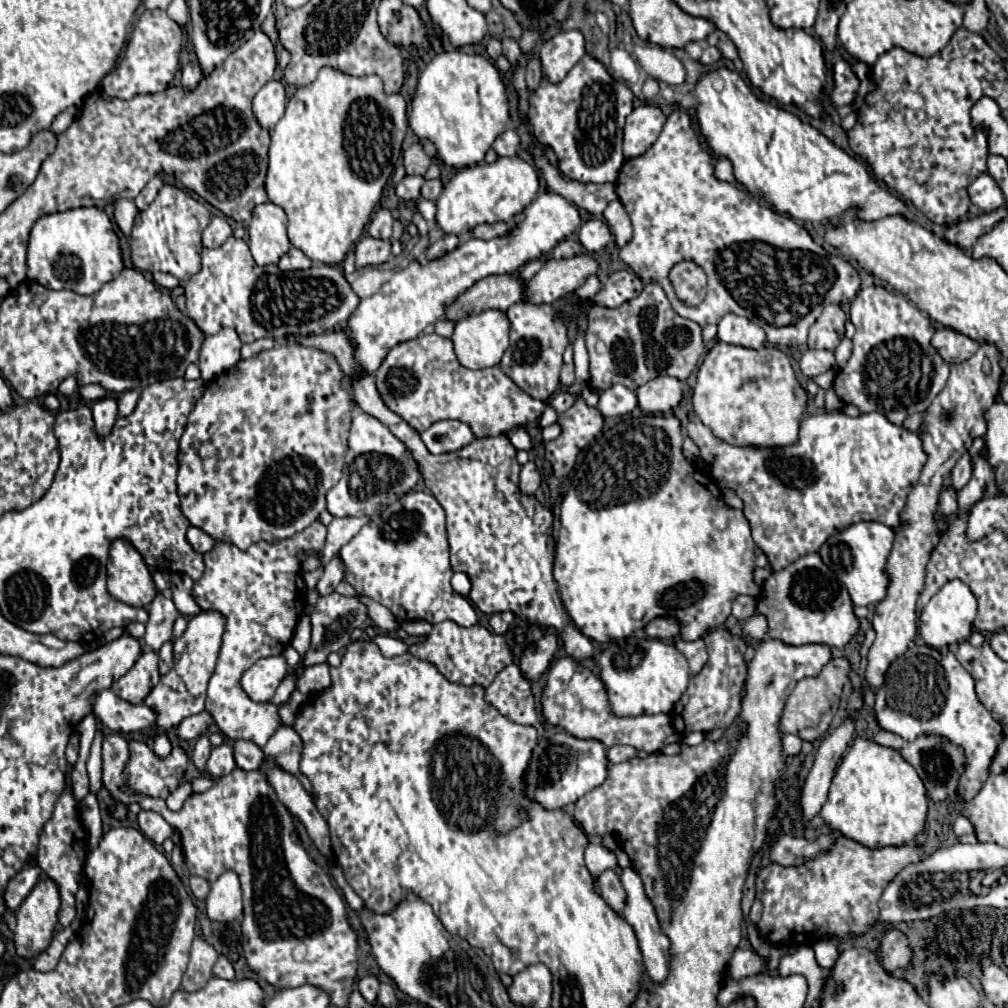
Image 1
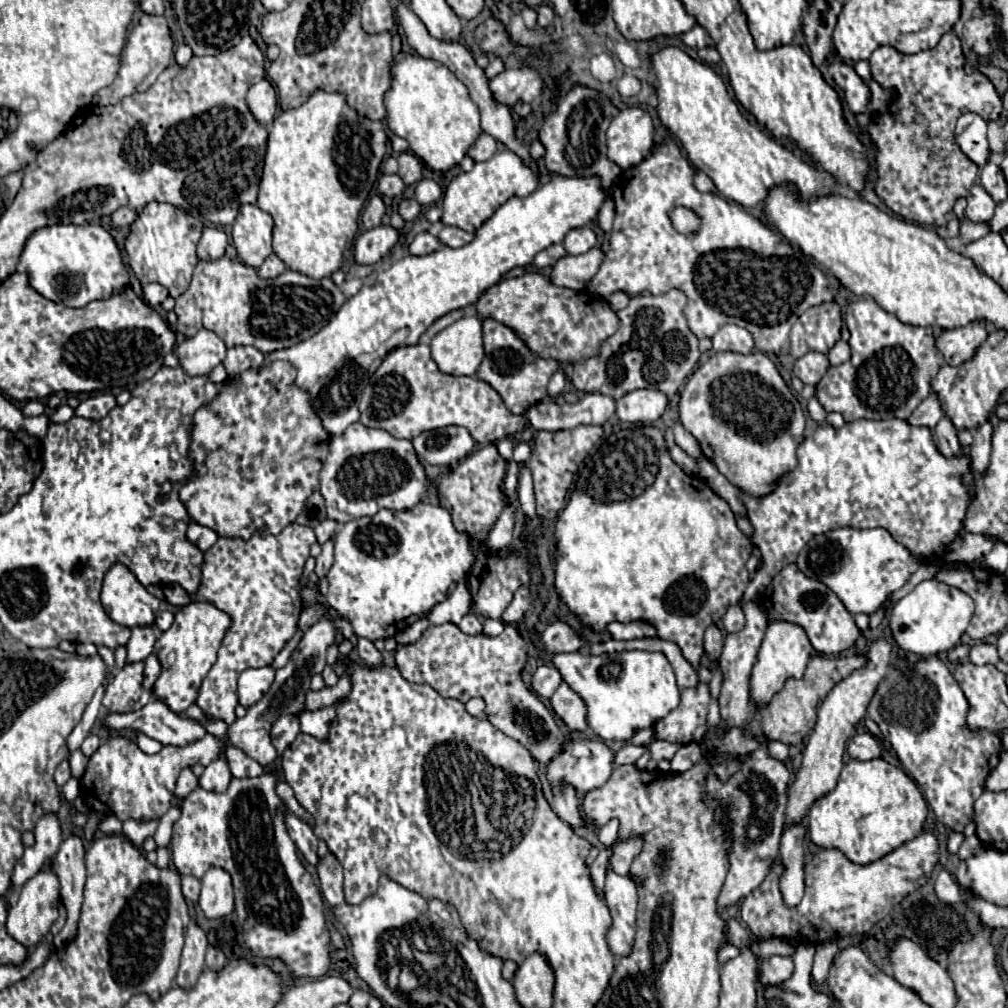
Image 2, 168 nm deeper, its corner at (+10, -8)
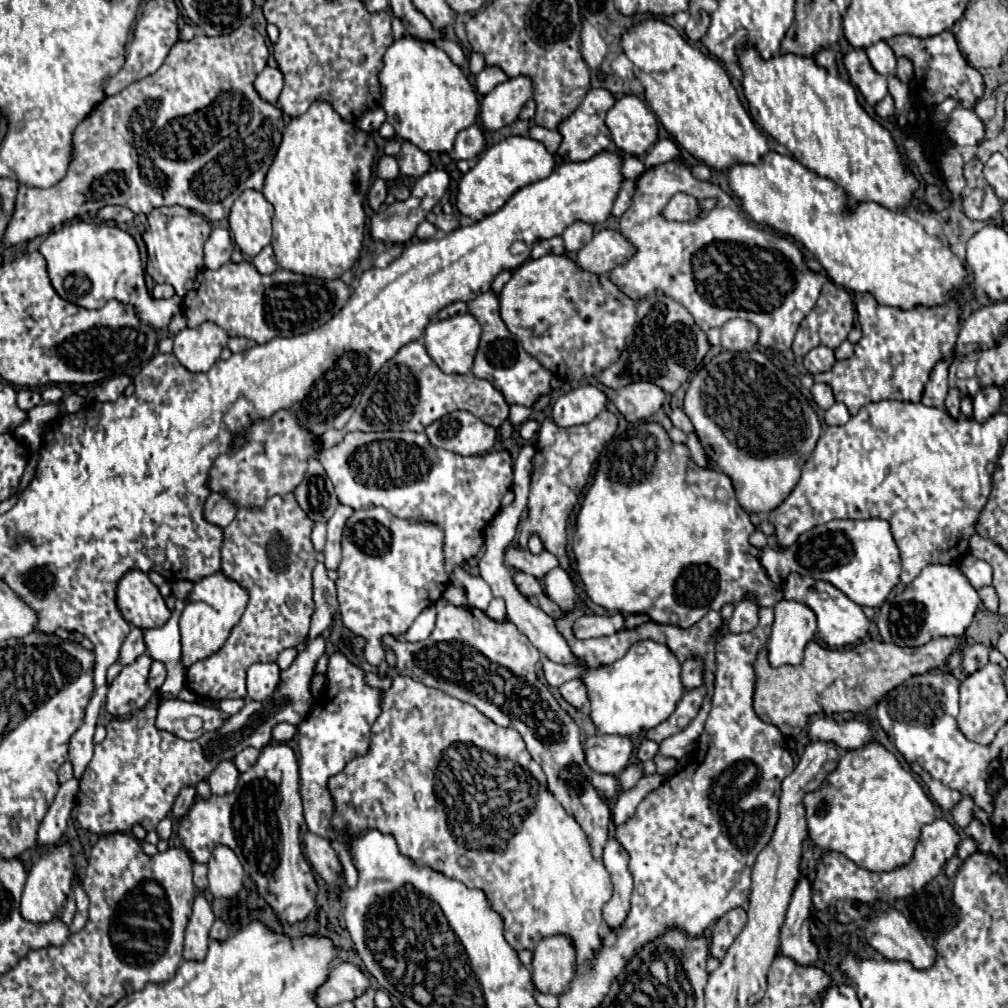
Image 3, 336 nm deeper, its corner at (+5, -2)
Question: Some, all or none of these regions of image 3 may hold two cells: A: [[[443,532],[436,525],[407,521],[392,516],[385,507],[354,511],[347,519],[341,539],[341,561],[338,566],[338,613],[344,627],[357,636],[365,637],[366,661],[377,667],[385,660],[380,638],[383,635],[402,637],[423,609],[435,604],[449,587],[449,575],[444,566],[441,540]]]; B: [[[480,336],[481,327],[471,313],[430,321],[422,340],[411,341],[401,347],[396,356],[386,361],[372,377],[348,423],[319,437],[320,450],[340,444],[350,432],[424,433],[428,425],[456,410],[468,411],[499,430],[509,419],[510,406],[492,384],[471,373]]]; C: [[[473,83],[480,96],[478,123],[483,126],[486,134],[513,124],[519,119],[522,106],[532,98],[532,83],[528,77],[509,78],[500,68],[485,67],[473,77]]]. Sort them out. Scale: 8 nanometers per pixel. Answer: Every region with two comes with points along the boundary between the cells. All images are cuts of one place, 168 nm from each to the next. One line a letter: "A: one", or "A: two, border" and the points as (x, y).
A: one
B: two, border (422, 340), (423, 347), (429, 358), (444, 372), (470, 372)
C: two, border (508, 77), (494, 87), (480, 97)

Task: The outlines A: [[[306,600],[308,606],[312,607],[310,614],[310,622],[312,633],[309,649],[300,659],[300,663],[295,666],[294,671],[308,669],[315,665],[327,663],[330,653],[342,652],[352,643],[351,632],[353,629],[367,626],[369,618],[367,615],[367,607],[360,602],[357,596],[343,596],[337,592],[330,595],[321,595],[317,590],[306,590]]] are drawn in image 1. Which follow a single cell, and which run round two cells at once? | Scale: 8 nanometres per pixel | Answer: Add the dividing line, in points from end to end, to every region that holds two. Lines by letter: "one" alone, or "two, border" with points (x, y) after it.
A: one

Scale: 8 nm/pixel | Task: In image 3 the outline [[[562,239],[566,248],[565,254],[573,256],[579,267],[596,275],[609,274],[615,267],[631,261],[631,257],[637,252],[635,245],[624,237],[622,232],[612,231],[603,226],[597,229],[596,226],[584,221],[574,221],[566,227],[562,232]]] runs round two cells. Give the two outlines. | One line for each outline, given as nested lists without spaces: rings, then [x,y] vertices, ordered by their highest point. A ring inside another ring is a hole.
[[[574,221],[572,225],[566,227],[562,232],[562,239],[564,247],[566,248],[565,254],[575,256],[576,252],[580,252],[584,245],[589,243],[594,236],[597,227],[584,221]]]
[[[600,226],[592,240],[576,252],[574,258],[585,271],[602,275],[631,261],[636,252],[635,245],[622,232]]]

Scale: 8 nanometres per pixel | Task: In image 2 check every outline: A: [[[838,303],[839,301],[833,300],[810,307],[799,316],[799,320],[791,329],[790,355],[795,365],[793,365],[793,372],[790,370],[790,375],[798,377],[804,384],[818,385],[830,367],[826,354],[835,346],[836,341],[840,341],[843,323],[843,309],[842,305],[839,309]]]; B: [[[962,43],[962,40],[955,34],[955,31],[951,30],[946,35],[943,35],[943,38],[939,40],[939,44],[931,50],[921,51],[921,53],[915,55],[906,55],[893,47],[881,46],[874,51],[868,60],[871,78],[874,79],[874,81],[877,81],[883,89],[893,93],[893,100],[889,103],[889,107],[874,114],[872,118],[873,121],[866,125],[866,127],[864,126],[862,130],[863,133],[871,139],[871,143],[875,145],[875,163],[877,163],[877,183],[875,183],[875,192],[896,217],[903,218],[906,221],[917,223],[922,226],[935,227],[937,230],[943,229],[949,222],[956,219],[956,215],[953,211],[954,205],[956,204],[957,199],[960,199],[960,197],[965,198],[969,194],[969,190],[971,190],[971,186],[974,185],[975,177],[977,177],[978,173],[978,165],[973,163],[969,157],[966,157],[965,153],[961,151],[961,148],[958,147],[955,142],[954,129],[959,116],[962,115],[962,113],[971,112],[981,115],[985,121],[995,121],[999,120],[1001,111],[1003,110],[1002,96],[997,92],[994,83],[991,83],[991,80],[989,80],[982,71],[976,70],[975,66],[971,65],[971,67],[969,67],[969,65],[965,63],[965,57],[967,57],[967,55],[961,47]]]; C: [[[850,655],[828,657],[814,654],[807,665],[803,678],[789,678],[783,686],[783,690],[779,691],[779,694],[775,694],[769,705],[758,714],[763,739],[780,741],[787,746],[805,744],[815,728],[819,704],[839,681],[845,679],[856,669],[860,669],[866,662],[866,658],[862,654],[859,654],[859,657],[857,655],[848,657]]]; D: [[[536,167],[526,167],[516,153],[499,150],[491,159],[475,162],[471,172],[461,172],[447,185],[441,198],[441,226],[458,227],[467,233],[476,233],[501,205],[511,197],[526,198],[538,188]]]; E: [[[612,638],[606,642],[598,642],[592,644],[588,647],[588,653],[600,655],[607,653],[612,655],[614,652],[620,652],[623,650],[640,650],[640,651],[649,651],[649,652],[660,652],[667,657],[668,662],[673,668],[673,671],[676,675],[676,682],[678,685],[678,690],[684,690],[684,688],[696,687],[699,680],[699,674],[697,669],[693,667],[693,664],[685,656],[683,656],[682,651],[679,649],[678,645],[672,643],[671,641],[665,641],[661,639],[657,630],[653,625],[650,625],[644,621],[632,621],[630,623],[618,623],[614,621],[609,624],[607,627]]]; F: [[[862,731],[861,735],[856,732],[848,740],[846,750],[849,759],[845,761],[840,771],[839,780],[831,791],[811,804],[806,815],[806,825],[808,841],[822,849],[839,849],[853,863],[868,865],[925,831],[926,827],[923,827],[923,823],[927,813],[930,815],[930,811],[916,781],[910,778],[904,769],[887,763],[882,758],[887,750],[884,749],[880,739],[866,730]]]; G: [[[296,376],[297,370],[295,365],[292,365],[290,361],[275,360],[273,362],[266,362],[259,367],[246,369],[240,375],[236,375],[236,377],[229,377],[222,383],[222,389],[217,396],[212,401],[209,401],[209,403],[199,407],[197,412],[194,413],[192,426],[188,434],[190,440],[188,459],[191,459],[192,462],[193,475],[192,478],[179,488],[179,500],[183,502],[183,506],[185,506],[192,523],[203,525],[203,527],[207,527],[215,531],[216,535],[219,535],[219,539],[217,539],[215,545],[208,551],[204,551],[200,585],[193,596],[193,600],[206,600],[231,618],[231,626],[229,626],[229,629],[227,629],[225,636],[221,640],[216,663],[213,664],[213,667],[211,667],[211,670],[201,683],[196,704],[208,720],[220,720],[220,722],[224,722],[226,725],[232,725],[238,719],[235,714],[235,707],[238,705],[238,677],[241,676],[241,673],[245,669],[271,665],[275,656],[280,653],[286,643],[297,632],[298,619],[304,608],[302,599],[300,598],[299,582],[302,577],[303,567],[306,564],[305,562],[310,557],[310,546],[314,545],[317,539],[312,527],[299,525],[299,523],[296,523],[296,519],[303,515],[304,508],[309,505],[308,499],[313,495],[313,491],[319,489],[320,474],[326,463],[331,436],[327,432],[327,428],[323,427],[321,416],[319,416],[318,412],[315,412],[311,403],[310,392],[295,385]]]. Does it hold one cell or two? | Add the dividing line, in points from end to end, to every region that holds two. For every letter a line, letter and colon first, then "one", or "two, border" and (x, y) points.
A: two, border (825, 354), (817, 350), (809, 350), (793, 359)
B: one
C: one
D: one
E: two, border (658, 636), (630, 640), (612, 637)
F: two, border (849, 758), (858, 758), (860, 760), (881, 758)
G: two, border (295, 523), (287, 524), (277, 534), (256, 533), (246, 540), (219, 537)

